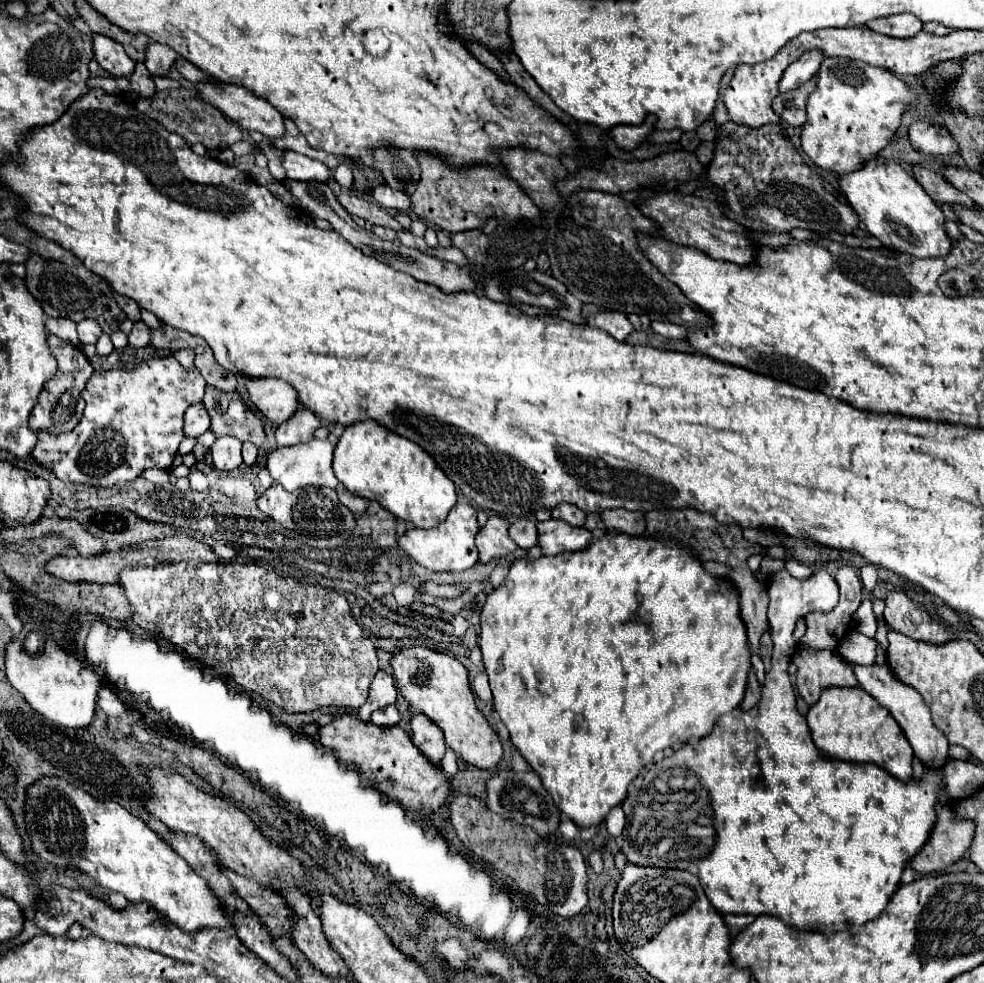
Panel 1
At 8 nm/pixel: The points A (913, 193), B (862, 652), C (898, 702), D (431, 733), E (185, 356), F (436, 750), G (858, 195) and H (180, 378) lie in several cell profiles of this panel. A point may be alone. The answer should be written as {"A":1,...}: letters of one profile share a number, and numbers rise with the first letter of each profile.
{"A":1,"B":2,"C":3,"D":4,"E":5,"F":4,"G":1,"H":6}

